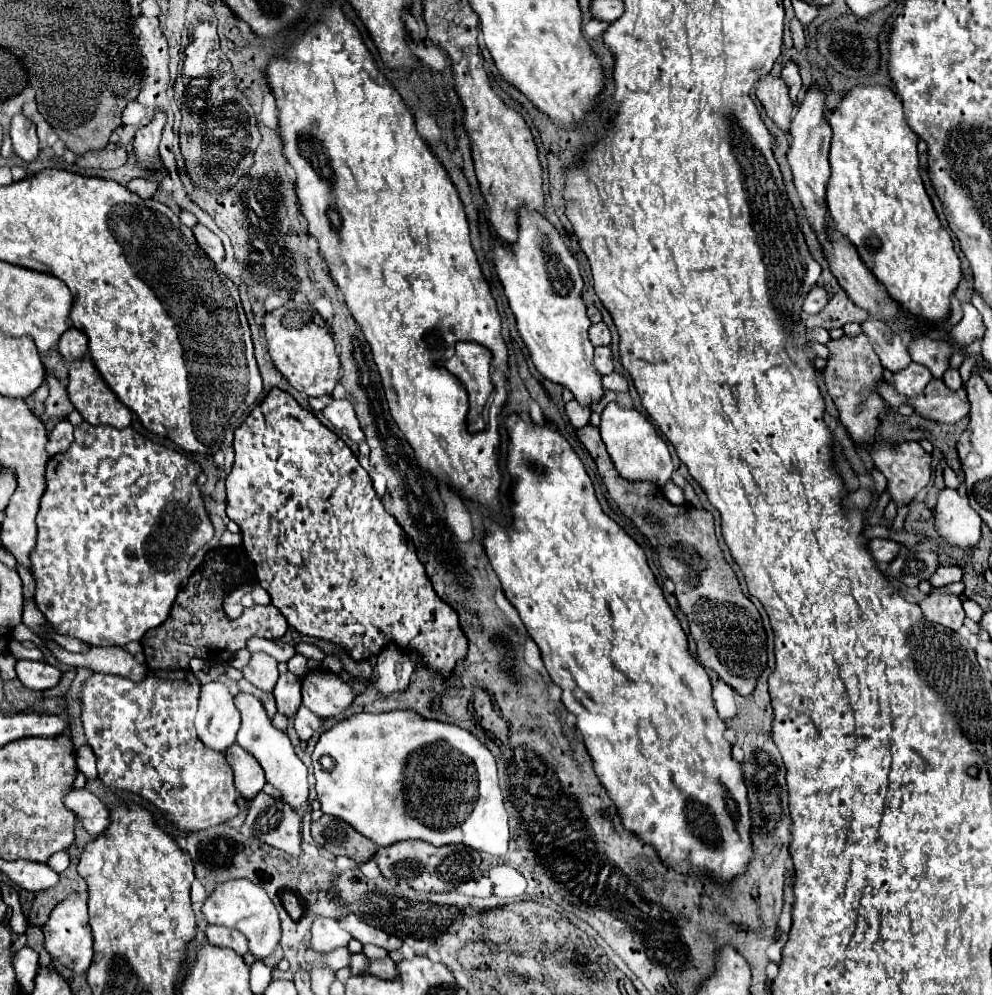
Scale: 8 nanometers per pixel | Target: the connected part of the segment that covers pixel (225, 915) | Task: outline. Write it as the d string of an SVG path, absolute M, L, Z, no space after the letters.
M235 879L235 881L225 881L221 883L203 903L203 915L211 925L223 925L241 931L247 941L249 941L249 951L255 955L257 961L263 961L269 957L279 939L281 939L281 929L279 929L279 913L269 899L269 895L255 883L247 879Z

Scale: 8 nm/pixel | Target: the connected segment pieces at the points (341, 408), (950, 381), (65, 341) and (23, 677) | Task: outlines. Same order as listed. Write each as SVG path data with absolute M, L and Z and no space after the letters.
M331 399L331 403L325 407L323 415L333 423L335 429L339 429L341 433L345 433L351 441L361 443L365 439L365 435L363 435L363 431L359 427L359 421L355 417L353 405L347 399L343 399L343 401Z
M947 369L945 375L943 375L943 383L949 387L949 389L959 389L963 387L963 381L961 381L961 375L957 369Z
M69 327L69 331L63 333L63 337L59 339L59 353L63 355L65 361L75 361L75 359L83 359L89 351L87 347L87 335L75 327Z
M19 659L15 665L15 671L17 671L17 679L25 687L37 689L37 691L45 691L45 689L55 687L63 675L59 669L51 667L49 663L27 661L27 659Z

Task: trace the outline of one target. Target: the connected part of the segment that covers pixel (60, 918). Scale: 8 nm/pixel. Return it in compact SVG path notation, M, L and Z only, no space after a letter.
M71 893L67 899L63 899L49 915L47 923L43 925L45 935L45 949L51 953L53 959L59 959L65 967L69 967L75 973L85 973L93 959L93 935L89 927L87 917L87 899L79 893Z

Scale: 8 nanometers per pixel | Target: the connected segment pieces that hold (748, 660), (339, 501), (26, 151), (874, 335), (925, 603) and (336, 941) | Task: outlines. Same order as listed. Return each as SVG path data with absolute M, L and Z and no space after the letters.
M585 425L577 431L577 437L585 445L585 449L591 453L591 457L595 459L597 471L599 471L611 499L617 503L617 507L623 511L623 515L629 517L635 523L635 527L649 539L649 543L653 547L657 547L659 563L661 563L663 571L667 573L667 577L675 583L675 597L679 601L679 607L687 615L687 621L693 623L693 625L689 625L689 633L693 635L693 639L697 643L699 663L707 669L713 669L719 675L719 679L723 679L727 685L731 685L739 695L749 695L755 689L759 675L767 667L767 649L765 649L767 637L765 637L765 629L763 629L761 615L759 615L757 607L743 595L741 585L739 585L733 569L723 559L723 553L721 553L717 539L715 539L711 513L705 509L695 509L691 505L689 505L689 509L685 505L671 505L667 499L659 497L663 493L657 485L653 485L653 483L629 483L623 477L619 477L619 473L615 471L607 451L605 451L605 443L603 443L597 427Z
M271 389L267 393L267 397L251 411L251 415L245 419L245 423L235 431L233 447L235 447L235 463L233 463L233 469L231 469L231 473L225 481L226 514L241 529L242 545L246 554L255 561L259 585L271 595L271 603L283 613L283 617L287 619L287 623L291 627L295 627L303 635L317 637L317 639L327 639L327 641L333 641L333 643L345 647L347 653L355 661L379 655L381 649L389 641L395 641L399 647L403 647L411 653L417 653L431 669L437 669L437 671L451 671L455 667L455 661L465 657L467 639L465 639L465 633L459 627L457 613L435 595L435 591L431 587L431 581L425 575L425 567L417 559L415 545L409 543L409 539L405 537L399 523L385 511L381 499L377 497L377 493L371 485L371 479L369 479L367 471L359 465L357 457L343 443L343 439L339 439L333 431L329 431L311 411L303 409L287 391Z
M23 113L15 115L11 121L11 141L13 141L13 151L17 157L23 161L35 161L39 155L39 139L35 133L35 123L29 121Z
M865 321L863 333L871 339L883 367L891 373L899 373L911 363L903 335L885 321Z
M927 595L921 601L921 609L927 619L933 623L939 623L943 627L949 627L953 631L959 631L965 619L965 611L961 607L961 599L957 595Z
M317 919L311 927L311 941L309 947L317 953L329 953L337 947L347 947L353 937L347 935L333 919Z

